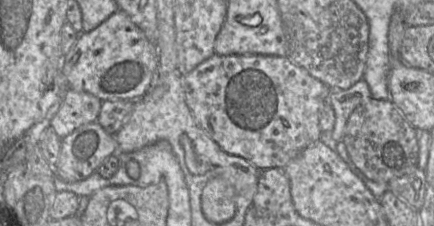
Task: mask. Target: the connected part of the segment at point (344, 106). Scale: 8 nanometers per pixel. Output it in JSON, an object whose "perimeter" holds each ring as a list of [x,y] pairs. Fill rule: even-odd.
{"perimeter":[[[361,79],[346,90],[331,89],[329,102],[335,113],[335,125],[332,130],[332,138],[342,141],[346,122],[351,113],[362,103],[372,99],[367,83]]]}

